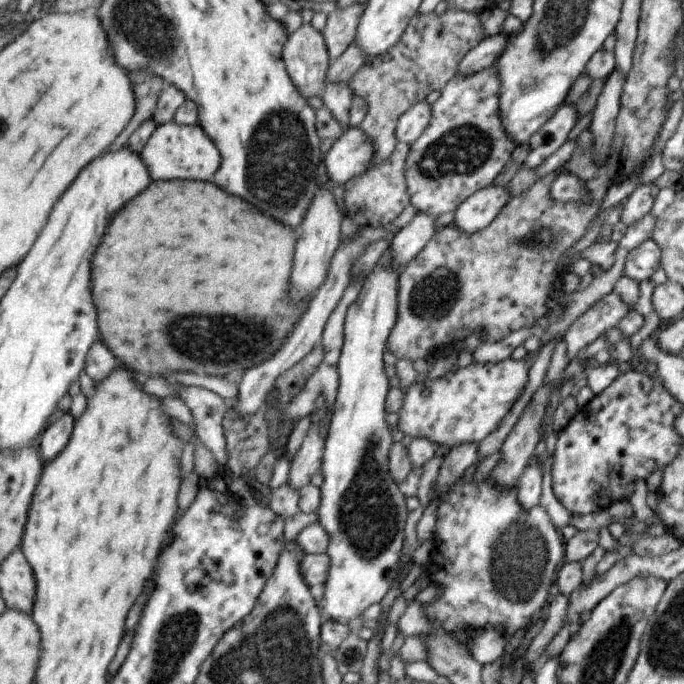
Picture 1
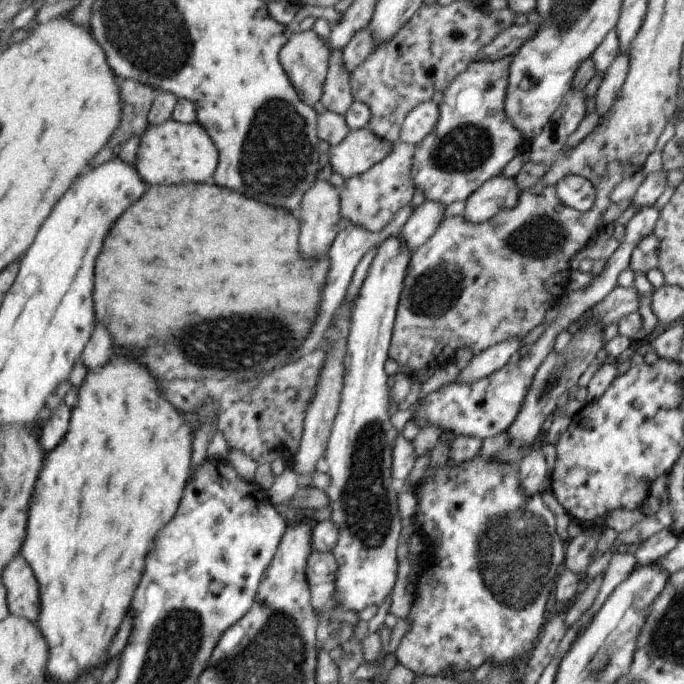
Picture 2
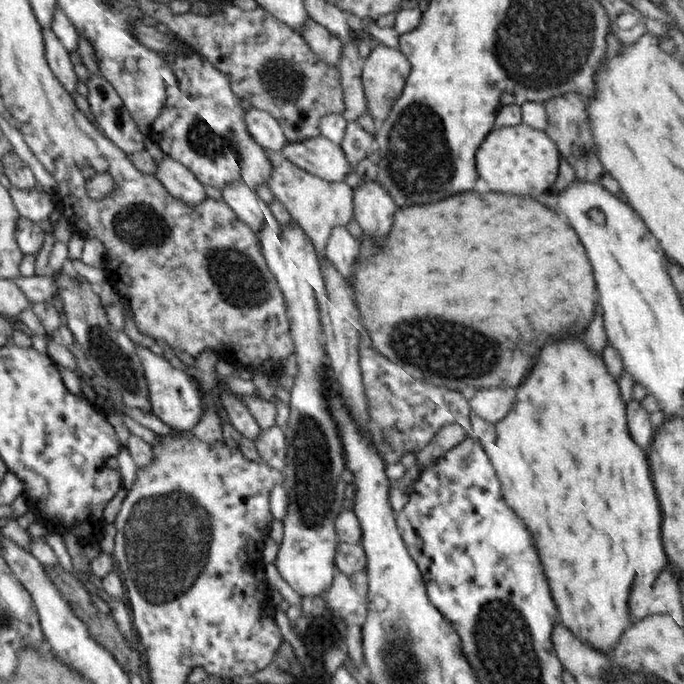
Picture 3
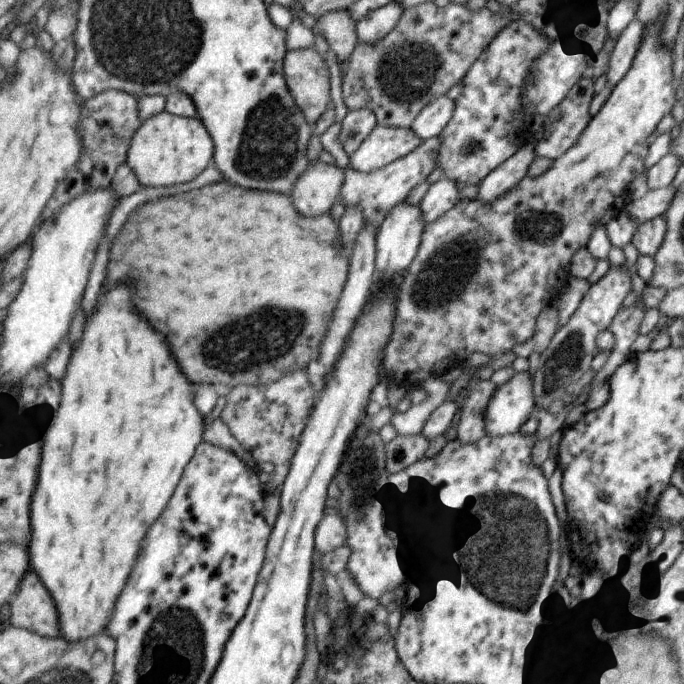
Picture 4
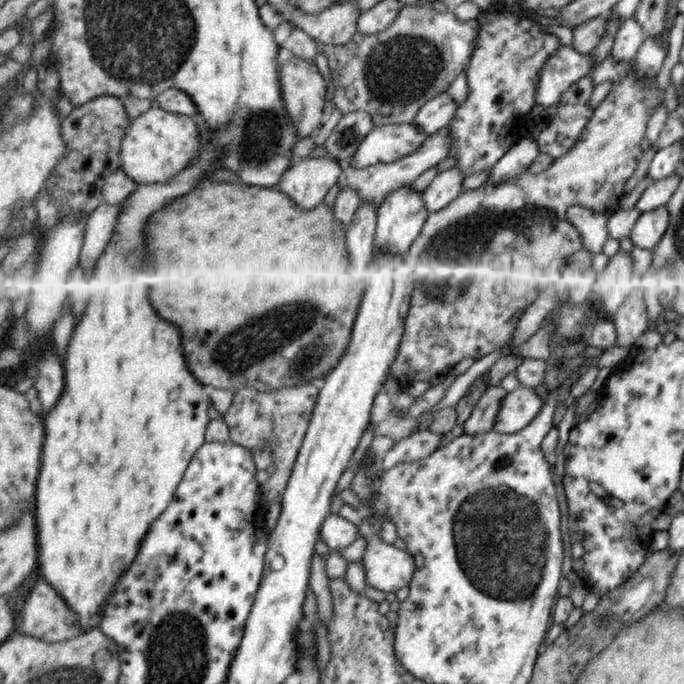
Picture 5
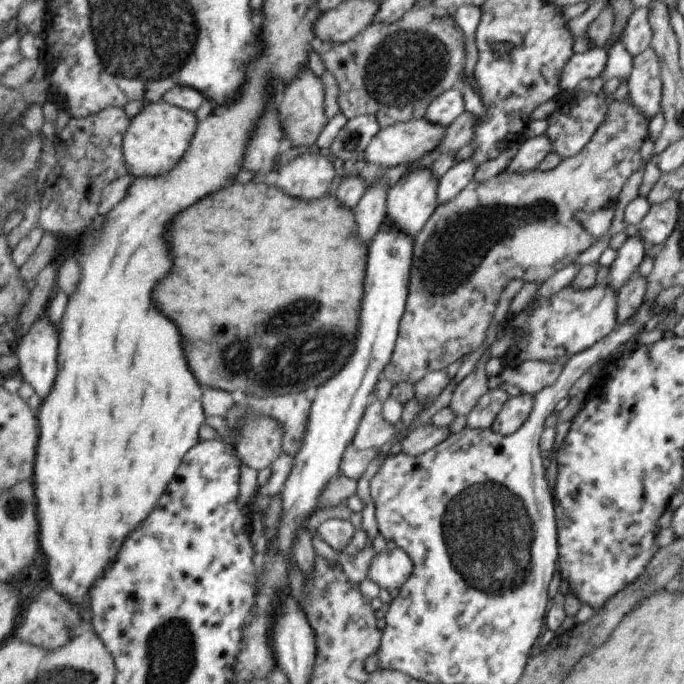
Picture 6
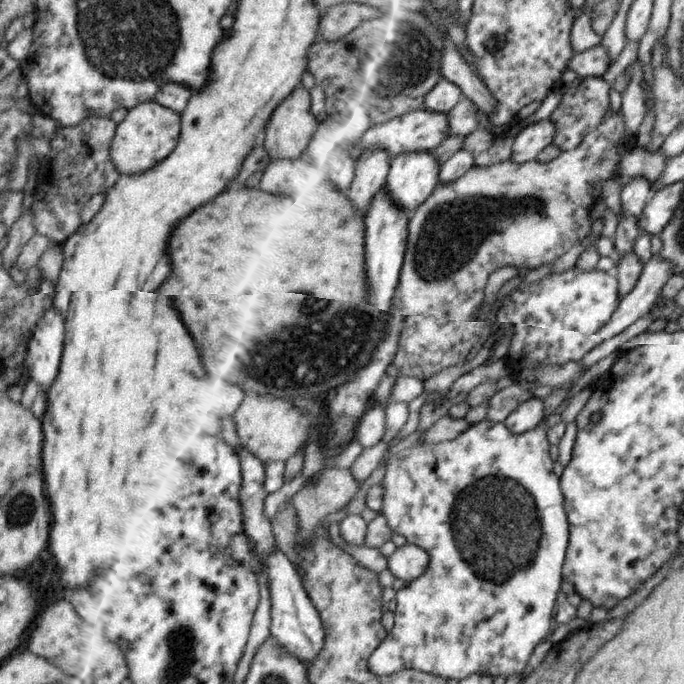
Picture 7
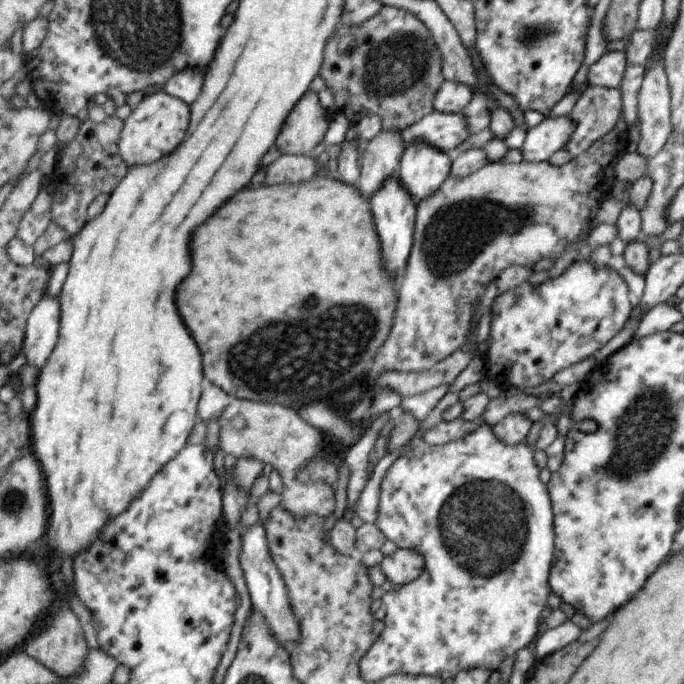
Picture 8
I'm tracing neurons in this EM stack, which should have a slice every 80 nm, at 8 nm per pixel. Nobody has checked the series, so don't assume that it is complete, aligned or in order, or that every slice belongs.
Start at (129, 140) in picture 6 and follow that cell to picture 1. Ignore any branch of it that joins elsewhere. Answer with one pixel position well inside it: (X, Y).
(176, 152)

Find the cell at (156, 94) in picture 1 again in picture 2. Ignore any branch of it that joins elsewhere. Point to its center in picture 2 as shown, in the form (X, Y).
(138, 98)

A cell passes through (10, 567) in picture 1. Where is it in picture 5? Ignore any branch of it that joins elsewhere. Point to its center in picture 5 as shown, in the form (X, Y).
(49, 617)

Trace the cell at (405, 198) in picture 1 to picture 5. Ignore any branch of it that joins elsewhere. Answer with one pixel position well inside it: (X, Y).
(374, 184)

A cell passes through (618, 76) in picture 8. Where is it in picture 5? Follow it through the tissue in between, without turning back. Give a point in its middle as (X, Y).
(566, 66)

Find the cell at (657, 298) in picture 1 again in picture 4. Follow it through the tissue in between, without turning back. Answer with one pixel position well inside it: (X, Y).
(681, 302)

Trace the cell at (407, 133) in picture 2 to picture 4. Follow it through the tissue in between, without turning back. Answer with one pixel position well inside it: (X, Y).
(432, 123)

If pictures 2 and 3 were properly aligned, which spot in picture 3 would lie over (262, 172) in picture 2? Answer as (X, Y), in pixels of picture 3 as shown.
(428, 180)

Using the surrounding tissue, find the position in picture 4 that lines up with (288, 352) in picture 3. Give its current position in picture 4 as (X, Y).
(388, 360)

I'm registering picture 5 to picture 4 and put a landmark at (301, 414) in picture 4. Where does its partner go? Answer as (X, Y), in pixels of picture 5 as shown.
(306, 414)

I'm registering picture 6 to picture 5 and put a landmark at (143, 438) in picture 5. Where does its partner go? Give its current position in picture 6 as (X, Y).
(138, 438)

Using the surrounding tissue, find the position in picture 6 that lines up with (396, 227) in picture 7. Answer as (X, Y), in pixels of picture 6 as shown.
(403, 232)

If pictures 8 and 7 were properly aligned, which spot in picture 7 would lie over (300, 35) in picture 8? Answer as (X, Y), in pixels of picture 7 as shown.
(288, 40)

